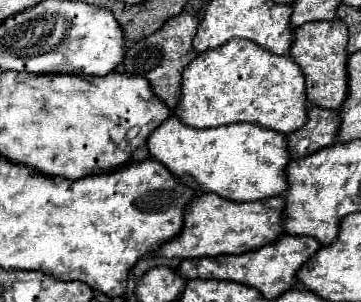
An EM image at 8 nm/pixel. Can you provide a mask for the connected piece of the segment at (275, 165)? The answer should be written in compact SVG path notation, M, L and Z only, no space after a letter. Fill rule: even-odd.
M177 116L165 120L149 136L151 158L165 164L175 178L193 190L215 192L221 198L249 202L281 196L287 192L285 166L289 164L289 148L283 134L257 124L229 124L221 128L189 128Z

